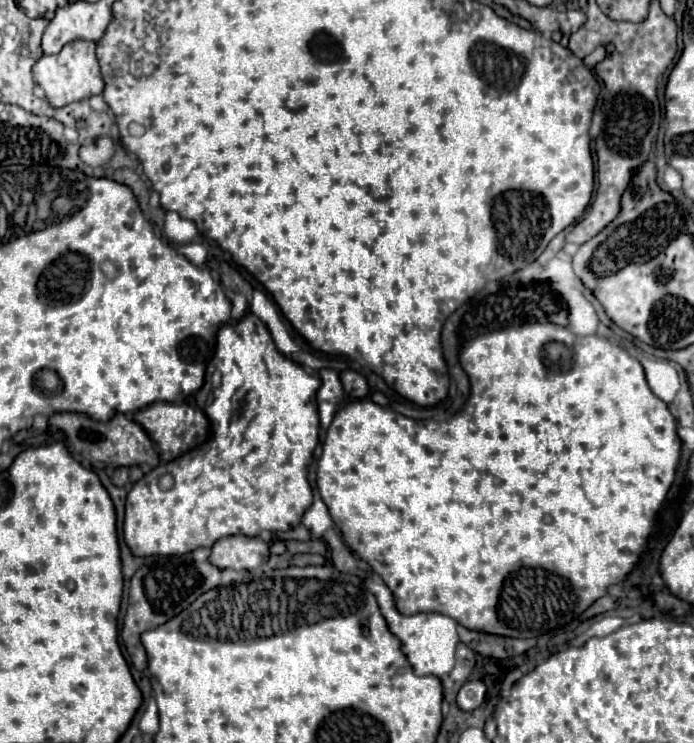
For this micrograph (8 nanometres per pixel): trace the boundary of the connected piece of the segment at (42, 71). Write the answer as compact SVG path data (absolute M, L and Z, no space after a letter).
M89 40L69 42L55 56L41 56L33 66L33 76L35 76L35 82L45 90L49 104L57 108L103 92L103 78L101 78L99 62L95 58L95 42L89 42Z

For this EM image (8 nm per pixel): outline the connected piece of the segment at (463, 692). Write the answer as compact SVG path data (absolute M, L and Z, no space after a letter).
M481 680L465 682L457 694L457 704L461 710L475 710L485 702L485 684Z

